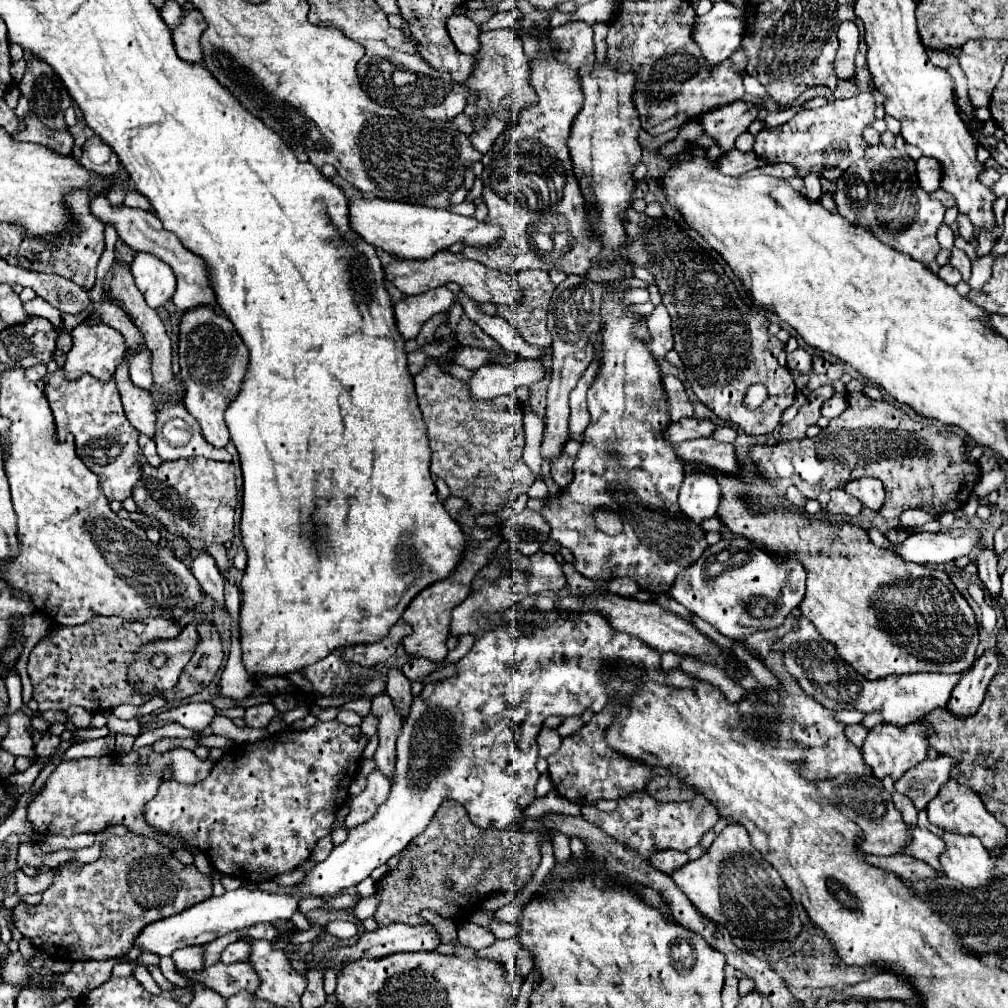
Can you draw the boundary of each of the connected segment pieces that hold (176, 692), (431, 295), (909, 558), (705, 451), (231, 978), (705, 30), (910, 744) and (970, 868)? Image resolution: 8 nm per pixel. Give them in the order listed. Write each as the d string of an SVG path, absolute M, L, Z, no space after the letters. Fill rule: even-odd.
M200 624L198 634L202 638L200 646L184 666L178 684L170 692L162 694L166 700L180 700L206 688L222 664L224 654L216 628L212 624Z
M446 286L428 290L418 296L404 296L396 306L396 326L400 334L408 338L416 338L422 324L432 318L434 314L446 312L450 304L454 302L454 292L450 292Z
M948 530L948 532L918 532L898 544L896 554L906 562L944 564L960 556L972 554L982 536L978 530Z
M702 438L702 440L688 440L682 446L676 446L676 454L682 460L690 462L704 462L710 468L738 474L740 462L736 456L736 446L728 442L716 442L714 438Z
M216 962L210 968L206 966L194 978L202 986L208 986L208 988L216 990L224 998L228 998L228 996L232 996L232 994L236 994L240 990L256 992L260 988L258 974L254 972L254 968L250 968L248 962L238 962L238 964L222 964L222 962Z
M719 1L714 2L708 14L696 18L694 40L708 64L718 64L740 46L744 30L744 8Z
M914 722L906 728L896 728L896 726L890 726L890 724L874 726L870 730L864 746L862 746L864 760L866 760L868 766L872 766L874 776L878 776L880 780L886 778L886 776L890 776L892 780L898 780L908 768L914 768L916 764L920 764L926 758L926 750L928 750L926 734L928 732L932 732L930 726L920 724L920 722ZM888 730L890 730L890 736L888 736Z
M944 832L946 850L940 854L942 870L948 878L962 882L966 888L988 884L994 860L976 836L958 836L958 832Z

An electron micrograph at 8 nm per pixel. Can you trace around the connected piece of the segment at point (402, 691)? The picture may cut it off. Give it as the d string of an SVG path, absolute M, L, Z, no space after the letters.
M388 668L386 694L394 700L398 712L402 716L406 716L410 710L410 704L412 704L412 692L410 692L410 680L402 674L400 668Z

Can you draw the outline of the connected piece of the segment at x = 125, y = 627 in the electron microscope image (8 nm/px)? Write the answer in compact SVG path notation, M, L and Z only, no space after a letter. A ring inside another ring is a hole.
M98 618L98 646L92 644L92 634L96 630L94 622L82 624L82 646L78 646L78 630L76 628L58 628L52 632L48 640L40 646L34 646L28 660L28 674L34 686L34 700L38 702L38 710L66 710L68 706L82 706L90 712L110 710L122 702L142 706L152 694L140 696L128 686L126 668L134 660L134 652L138 646L154 640L154 638L176 638L180 634L180 626L172 620L164 618L146 618L142 622L124 624L122 618ZM82 650L82 658L74 654Z

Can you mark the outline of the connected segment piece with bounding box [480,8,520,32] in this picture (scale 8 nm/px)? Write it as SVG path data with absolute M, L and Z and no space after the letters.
M514 8L514 10L510 10L510 12L498 12L498 14L494 14L490 20L486 20L484 24L480 24L480 30L482 30L482 32L488 32L488 30L510 28L516 18L520 18L520 10L518 10L518 8Z

